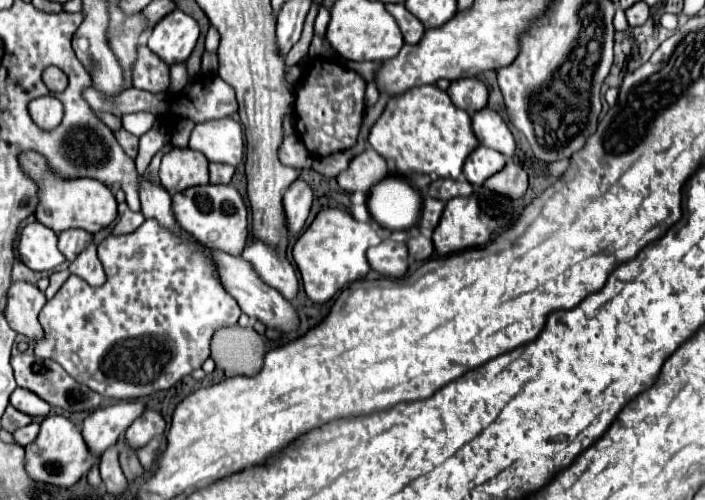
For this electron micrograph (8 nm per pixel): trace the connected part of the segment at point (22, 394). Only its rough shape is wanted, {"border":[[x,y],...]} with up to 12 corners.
{"border":[[16,388],[10,404],[16,410],[44,418],[50,404],[34,392]]}

